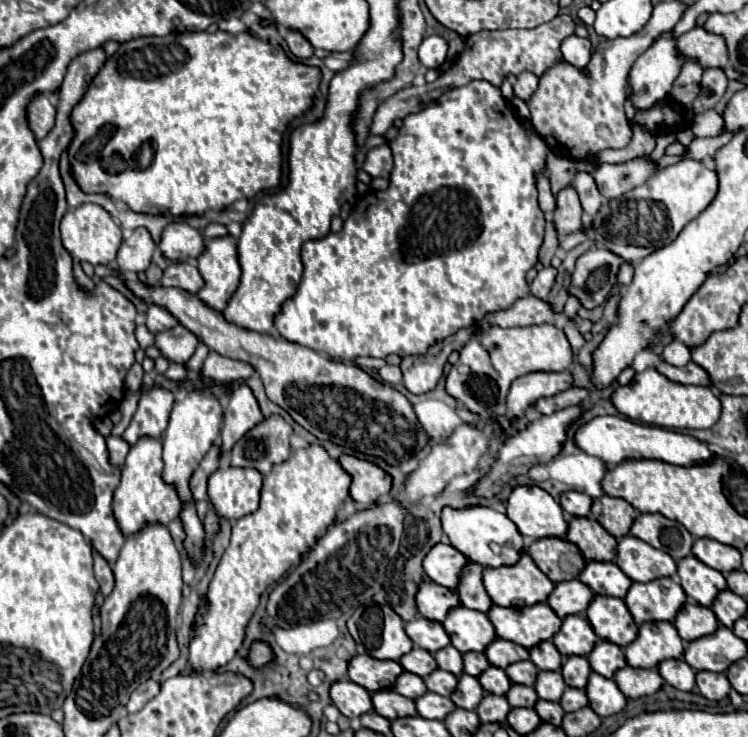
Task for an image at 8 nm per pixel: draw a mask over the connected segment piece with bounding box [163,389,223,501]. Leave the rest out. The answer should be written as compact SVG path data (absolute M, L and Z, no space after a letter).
M189 391L185 399L175 403L175 409L171 411L171 421L169 427L163 435L163 445L165 445L165 471L163 479L167 483L177 485L177 493L181 501L187 501L187 481L191 473L197 469L199 461L207 455L211 445L219 439L223 423L223 405L213 393L203 393L203 391Z

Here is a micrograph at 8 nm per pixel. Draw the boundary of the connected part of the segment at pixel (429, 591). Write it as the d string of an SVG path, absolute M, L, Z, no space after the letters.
M423 581L417 591L417 607L419 613L429 621L443 623L451 609L459 607L459 593L455 589L447 589L429 581Z

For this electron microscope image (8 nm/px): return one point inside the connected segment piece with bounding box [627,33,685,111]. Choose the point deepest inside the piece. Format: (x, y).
(651, 77)

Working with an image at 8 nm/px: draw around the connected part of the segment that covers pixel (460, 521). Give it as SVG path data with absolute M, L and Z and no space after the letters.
M445 507L441 515L441 523L451 545L459 549L469 561L475 561L481 567L515 565L521 559L521 553L525 551L523 535L515 527L515 523L507 515L497 513L489 507L469 507L461 511Z

